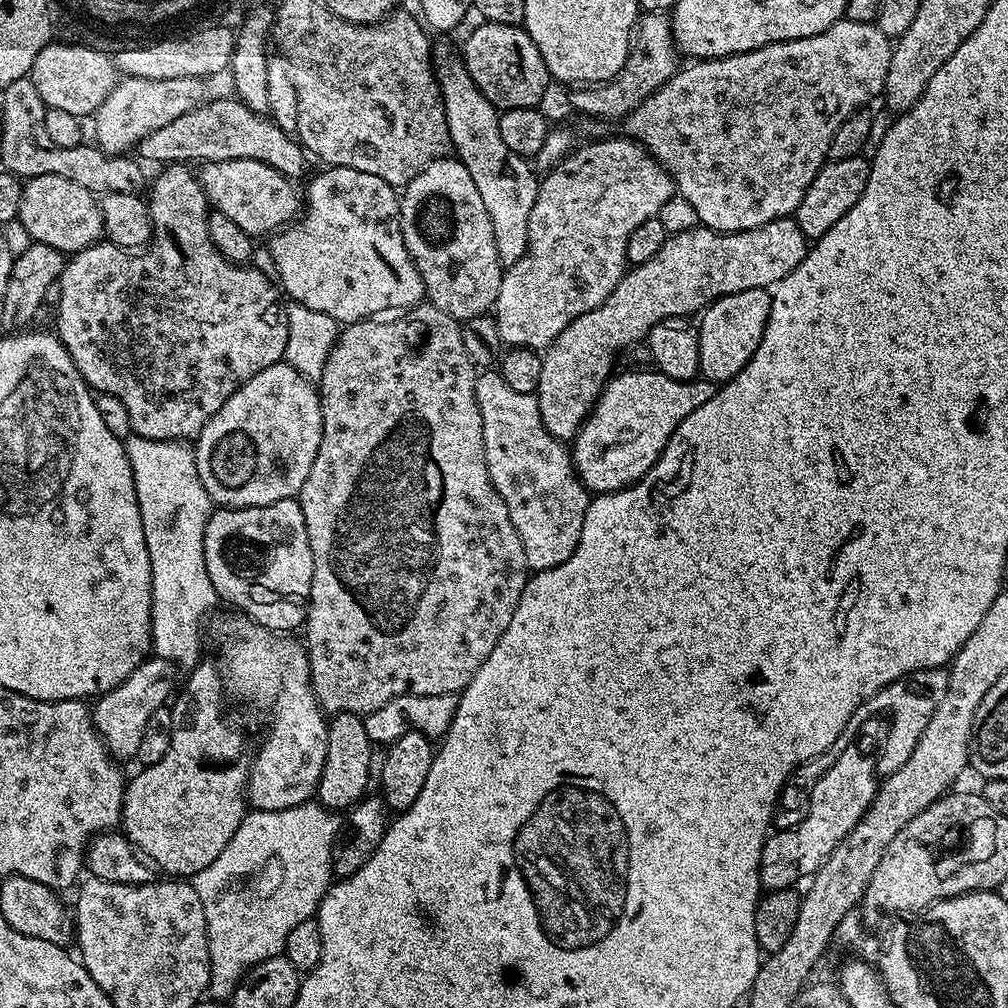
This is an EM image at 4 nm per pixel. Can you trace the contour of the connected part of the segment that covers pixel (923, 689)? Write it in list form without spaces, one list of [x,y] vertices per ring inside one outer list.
[[[923,668],[905,676],[902,680],[895,680],[893,684],[886,685],[882,690],[878,690],[869,700],[864,700],[862,706],[858,706],[858,710],[854,710],[854,714],[850,714],[850,722],[846,722],[846,726],[842,726],[842,734],[838,734],[838,738],[834,738],[834,742],[825,752],[810,758],[792,773],[791,787],[811,790],[818,782],[818,778],[822,778],[822,774],[826,774],[826,770],[830,770],[830,766],[834,766],[838,754],[842,754],[842,750],[857,743],[856,735],[859,734],[860,727],[871,716],[880,716],[883,712],[889,712],[892,715],[892,725],[889,726],[888,733],[884,736],[884,745],[880,748],[880,756],[875,757],[876,775],[883,778],[894,774],[894,770],[901,768],[906,762],[906,758],[910,758],[910,754],[914,752],[918,738],[922,738],[922,730],[926,730],[930,718],[934,718],[934,710],[946,694],[947,685],[948,673],[944,668]]]

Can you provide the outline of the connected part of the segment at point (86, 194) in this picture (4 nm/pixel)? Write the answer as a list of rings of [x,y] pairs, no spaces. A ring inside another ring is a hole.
[[[58,174],[27,177],[23,186],[18,219],[32,242],[71,254],[89,248],[104,236],[100,202],[90,190],[70,182],[70,178],[58,178]]]

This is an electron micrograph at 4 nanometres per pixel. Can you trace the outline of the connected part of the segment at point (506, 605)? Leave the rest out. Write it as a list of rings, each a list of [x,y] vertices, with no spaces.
[[[421,302],[414,308],[409,308],[397,320],[392,318],[369,318],[357,320],[355,324],[347,325],[337,335],[336,345],[330,350],[326,358],[326,366],[322,370],[318,381],[318,391],[320,394],[320,409],[322,410],[322,442],[318,446],[318,454],[314,458],[314,466],[310,466],[310,474],[306,474],[306,482],[302,482],[298,493],[302,518],[306,522],[306,534],[310,538],[310,554],[314,558],[314,574],[312,575],[312,585],[310,586],[310,598],[308,599],[308,615],[306,617],[306,629],[308,628],[308,640],[306,647],[308,650],[308,665],[310,666],[310,678],[312,679],[312,689],[316,695],[316,701],[320,704],[320,709],[326,714],[338,712],[353,712],[365,717],[368,713],[386,706],[399,696],[433,696],[434,694],[450,694],[456,696],[463,692],[464,687],[478,674],[482,662],[490,658],[494,646],[506,634],[506,626],[510,626],[510,618],[514,618],[514,610],[518,610],[518,598],[522,598],[522,590],[528,585],[530,569],[526,562],[526,550],[522,550],[522,538],[518,538],[518,530],[514,530],[514,522],[510,522],[510,510],[506,510],[506,502],[494,490],[494,482],[490,482],[490,470],[486,466],[486,446],[482,442],[482,414],[478,410],[478,398],[476,397],[476,377],[478,369],[466,354],[466,346],[462,342],[464,329],[461,321],[438,310],[438,306]]]

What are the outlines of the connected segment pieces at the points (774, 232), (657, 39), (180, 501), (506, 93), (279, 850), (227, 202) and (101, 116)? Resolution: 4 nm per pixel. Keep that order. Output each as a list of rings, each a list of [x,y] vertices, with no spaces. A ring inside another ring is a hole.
[[[792,218],[771,220],[761,228],[741,232],[716,232],[712,228],[697,226],[682,234],[669,236],[666,242],[662,242],[662,250],[658,250],[658,254],[654,254],[650,262],[642,262],[625,271],[618,286],[614,286],[610,298],[606,298],[602,306],[574,318],[574,322],[570,322],[570,326],[566,326],[566,330],[562,330],[562,334],[558,334],[558,338],[554,338],[554,342],[543,349],[542,374],[538,378],[534,395],[538,398],[538,410],[542,414],[546,430],[550,430],[550,434],[554,434],[554,438],[559,440],[575,440],[581,424],[613,375],[616,355],[623,348],[628,348],[639,340],[640,343],[647,341],[648,331],[671,316],[692,318],[692,315],[695,317],[703,313],[709,304],[723,296],[755,288],[771,289],[779,280],[786,278],[786,274],[790,274],[790,270],[794,270],[798,262],[802,262],[809,247],[809,240]]]
[[[641,11],[636,22],[636,31],[626,62],[612,80],[591,86],[576,86],[571,89],[568,100],[584,115],[601,122],[623,121],[639,104],[646,102],[654,90],[658,90],[678,71],[678,49],[672,37],[672,22],[668,12]]]
[[[135,434],[127,436],[123,442],[126,458],[130,458],[134,474],[134,490],[138,494],[138,506],[146,534],[146,550],[150,554],[152,652],[155,659],[168,660],[181,669],[188,670],[201,663],[200,627],[203,626],[208,611],[218,604],[214,582],[210,582],[210,574],[206,574],[204,557],[204,535],[214,505],[206,494],[206,486],[202,486],[202,478],[198,478],[196,453],[187,443],[178,440],[151,440]]]
[[[480,22],[469,34],[462,55],[470,78],[474,78],[474,86],[478,86],[478,90],[482,90],[498,110],[540,108],[543,105],[550,85],[548,67],[546,62],[542,62],[542,54],[538,54],[538,46],[534,46],[530,34],[523,27]]]
[[[319,802],[286,810],[249,811],[222,854],[191,877],[202,898],[210,946],[210,982],[207,995],[231,1001],[236,985],[248,969],[283,953],[286,938],[298,922],[315,917],[334,880],[332,850],[342,827],[335,811]]]
[[[238,158],[226,162],[201,163],[198,179],[209,205],[215,211],[226,214],[226,218],[233,220],[237,226],[242,226],[242,230],[246,230],[246,234],[253,238],[279,232],[297,219],[302,208],[301,193],[296,193],[292,185],[295,183],[262,162]]]
[[[126,76],[117,79],[114,90],[106,94],[106,102],[102,102],[91,117],[90,123],[96,131],[95,143],[110,156],[131,153],[146,134],[154,134],[154,130],[174,122],[174,118],[186,114],[191,108],[197,108],[205,99],[204,84],[201,78],[151,80]]]

